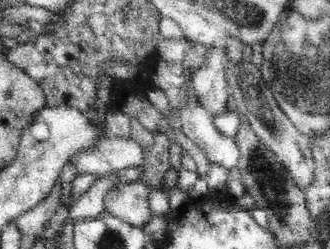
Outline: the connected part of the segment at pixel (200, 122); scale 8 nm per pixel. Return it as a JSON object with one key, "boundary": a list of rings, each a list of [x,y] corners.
{"boundary":[[[189,97],[189,104],[184,106],[181,128],[210,162],[228,170],[239,163],[239,150],[235,137],[220,134],[210,115],[205,114],[202,106],[196,103],[196,97]]]}

